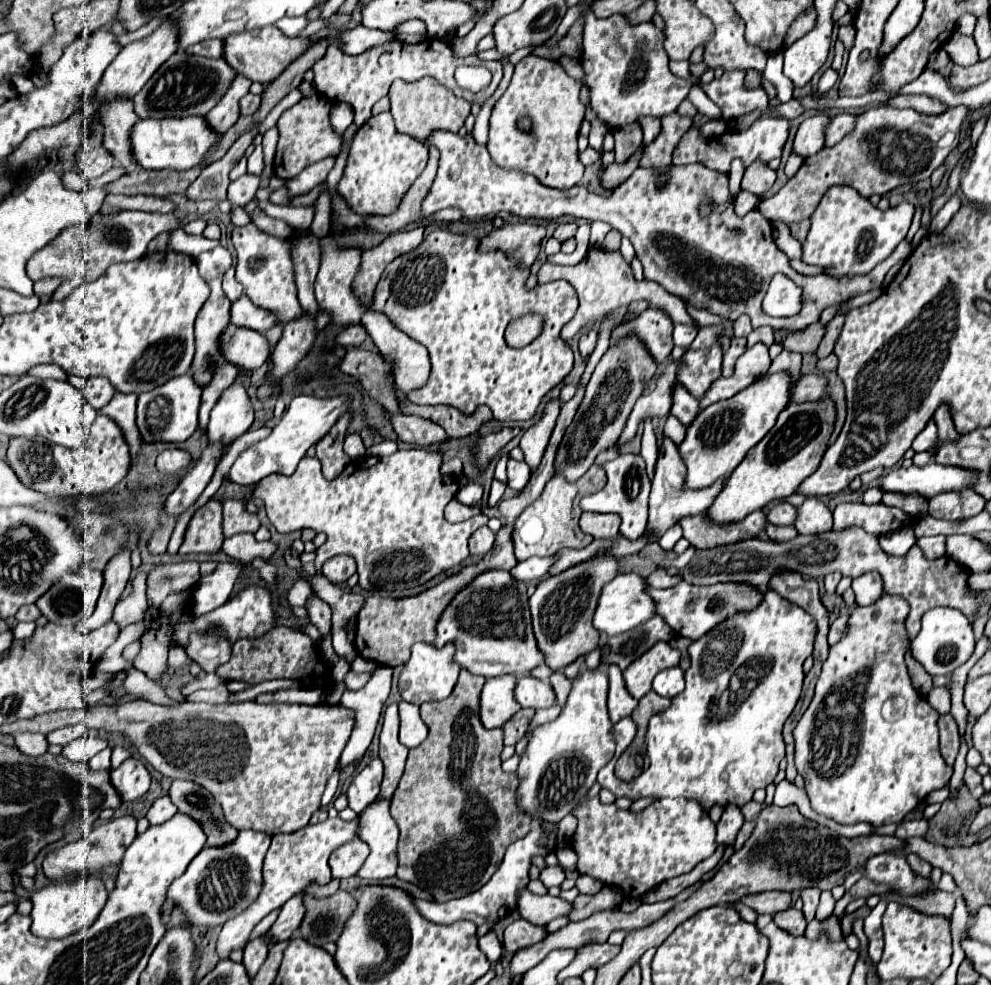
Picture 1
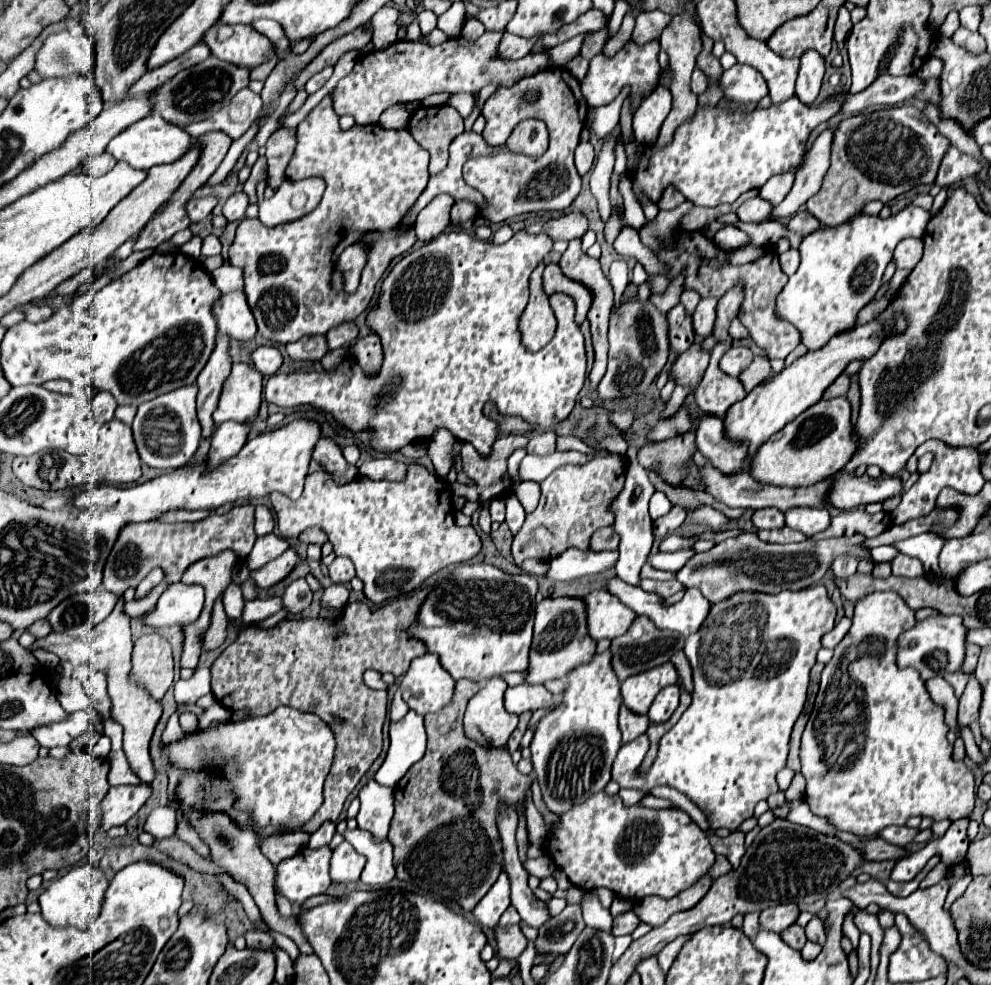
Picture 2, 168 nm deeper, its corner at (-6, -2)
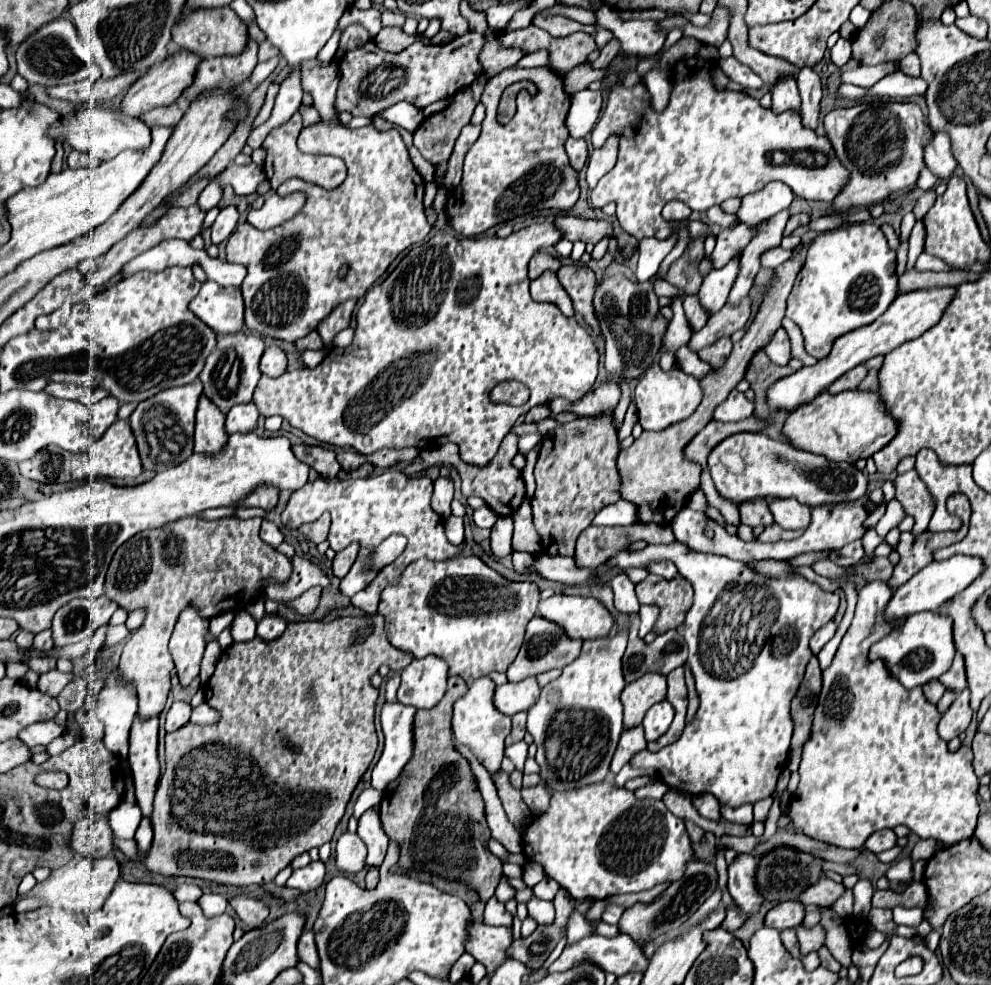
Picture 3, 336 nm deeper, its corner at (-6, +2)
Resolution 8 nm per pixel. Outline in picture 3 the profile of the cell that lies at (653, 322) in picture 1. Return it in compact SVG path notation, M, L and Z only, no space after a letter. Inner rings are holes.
M686 295L684 297L684 311L686 311L686 317L688 317L688 321L690 321L690 325L692 325L694 331L700 329L700 327L704 327L706 321L708 321L708 317L710 317L704 311L704 307L700 305L698 295Z

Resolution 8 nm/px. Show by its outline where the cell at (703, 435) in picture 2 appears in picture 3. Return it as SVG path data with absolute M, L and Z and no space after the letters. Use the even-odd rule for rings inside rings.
M736 433L736 437L728 437L728 441L722 441L716 445L716 449L708 457L708 469L712 475L712 481L716 485L716 491L720 497L740 505L744 501L762 497L762 499L786 499L794 497L804 505L816 507L824 503L840 503L840 501L854 501L866 495L868 479L862 471L858 471L850 463L832 463L826 457L796 449L794 445L788 445L786 441L774 441L766 437L764 433Z

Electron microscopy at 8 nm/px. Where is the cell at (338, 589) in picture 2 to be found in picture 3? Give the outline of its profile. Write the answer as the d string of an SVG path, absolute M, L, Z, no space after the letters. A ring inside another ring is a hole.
M294 557L292 559L292 577L288 579L288 585L268 585L266 589L266 597L274 599L274 601L292 601L296 597L300 597L304 591L308 591L310 587L328 587L330 579L320 571L318 565L314 565L308 559L302 557Z

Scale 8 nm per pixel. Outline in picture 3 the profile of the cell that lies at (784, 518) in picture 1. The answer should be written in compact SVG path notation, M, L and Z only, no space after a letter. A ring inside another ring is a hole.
M746 501L744 505L740 505L740 523L742 525L750 525L750 527L758 527L758 525L772 525L772 515L768 513L768 503L766 501Z

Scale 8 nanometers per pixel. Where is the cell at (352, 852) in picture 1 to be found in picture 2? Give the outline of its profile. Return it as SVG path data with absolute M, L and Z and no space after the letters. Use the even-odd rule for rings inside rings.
M348 841L340 843L330 859L330 877L338 883L358 881L360 873L366 865L366 857L360 855Z

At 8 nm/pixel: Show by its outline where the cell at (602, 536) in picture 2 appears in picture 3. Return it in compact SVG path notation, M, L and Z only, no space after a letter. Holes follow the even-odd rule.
M630 525L630 527L588 527L576 541L576 553L574 553L574 561L576 567L588 567L588 569L598 569L600 565L604 565L608 561L608 557L614 557L620 549L626 549L628 543L644 539L646 543L652 545L660 545L660 543L672 543L674 541L674 533L668 525Z

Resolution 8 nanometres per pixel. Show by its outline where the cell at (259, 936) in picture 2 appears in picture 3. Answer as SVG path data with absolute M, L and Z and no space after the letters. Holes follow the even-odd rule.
M238 895L238 897L232 897L228 903L232 905L232 909L238 913L238 917L240 917L250 929L262 927L264 921L266 921L266 917L268 917L268 907L266 907L266 903L262 903L260 899L250 899L250 897Z

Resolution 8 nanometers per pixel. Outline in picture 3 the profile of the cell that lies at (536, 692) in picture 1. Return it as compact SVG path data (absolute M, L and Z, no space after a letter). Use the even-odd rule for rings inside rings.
M526 677L520 683L504 683L498 685L494 691L494 707L512 717L520 711L528 711L532 703L536 703L536 697L540 695L540 687L536 683L536 677Z

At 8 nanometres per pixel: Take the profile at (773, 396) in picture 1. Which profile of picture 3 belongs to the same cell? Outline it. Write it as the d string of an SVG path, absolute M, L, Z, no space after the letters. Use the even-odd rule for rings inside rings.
M930 287L930 289L918 289L918 291L898 295L898 299L894 301L894 305L890 305L884 317L878 317L872 325L866 325L864 329L856 329L852 333L846 333L846 337L840 337L840 341L836 341L836 345L832 347L830 355L824 361L818 361L814 367L802 367L800 371L776 381L768 389L768 405L772 409L796 409L812 401L816 395L828 389L838 377L842 377L858 363L864 363L876 355L886 355L898 345L920 337L924 329L932 329L942 319L944 311L948 309L954 297L956 297L956 287Z

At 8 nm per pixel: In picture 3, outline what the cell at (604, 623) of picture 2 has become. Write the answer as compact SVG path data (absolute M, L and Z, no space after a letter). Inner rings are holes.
M556 593L540 601L536 615L556 623L568 639L606 637L614 625L610 611L594 597L572 597Z

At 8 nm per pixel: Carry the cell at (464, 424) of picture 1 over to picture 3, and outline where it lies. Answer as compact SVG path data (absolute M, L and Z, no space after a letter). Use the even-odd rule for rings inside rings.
M538 405L536 407L533 407L528 411L528 413L525 416L524 423L534 423L540 420L543 420L545 418L548 418L551 411L550 408L547 407L548 405Z

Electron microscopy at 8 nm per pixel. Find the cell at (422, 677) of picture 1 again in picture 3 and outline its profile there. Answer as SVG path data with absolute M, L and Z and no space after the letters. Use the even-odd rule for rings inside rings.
M424 657L402 669L398 701L416 709L432 709L446 693L448 667L440 657Z

